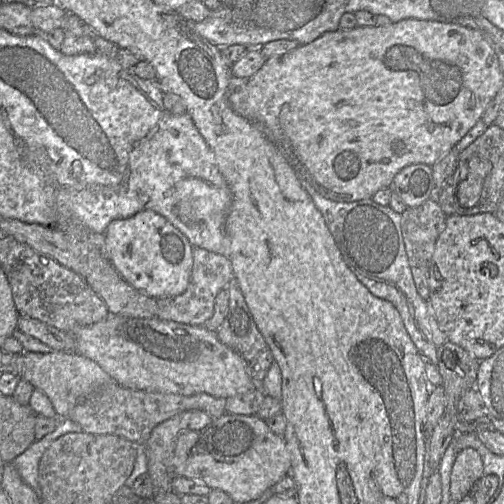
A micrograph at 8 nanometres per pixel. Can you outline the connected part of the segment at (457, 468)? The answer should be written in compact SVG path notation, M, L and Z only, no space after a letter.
M464 448L457 453L450 475L450 496L454 503L460 502L471 490L474 483L483 476L483 461L474 448Z

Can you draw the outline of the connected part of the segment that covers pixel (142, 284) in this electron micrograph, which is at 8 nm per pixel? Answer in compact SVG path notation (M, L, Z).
M153 210L111 221L104 232L105 256L119 275L137 291L158 299L176 296L188 286L193 255L188 239Z

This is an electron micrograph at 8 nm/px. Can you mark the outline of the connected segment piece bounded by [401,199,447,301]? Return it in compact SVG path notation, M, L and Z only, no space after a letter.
M428 199L416 207L407 207L401 213L401 233L403 236L405 250L411 268L415 287L419 295L424 299L429 298L429 269L430 262L435 250L439 235L445 228L447 215L439 203Z

